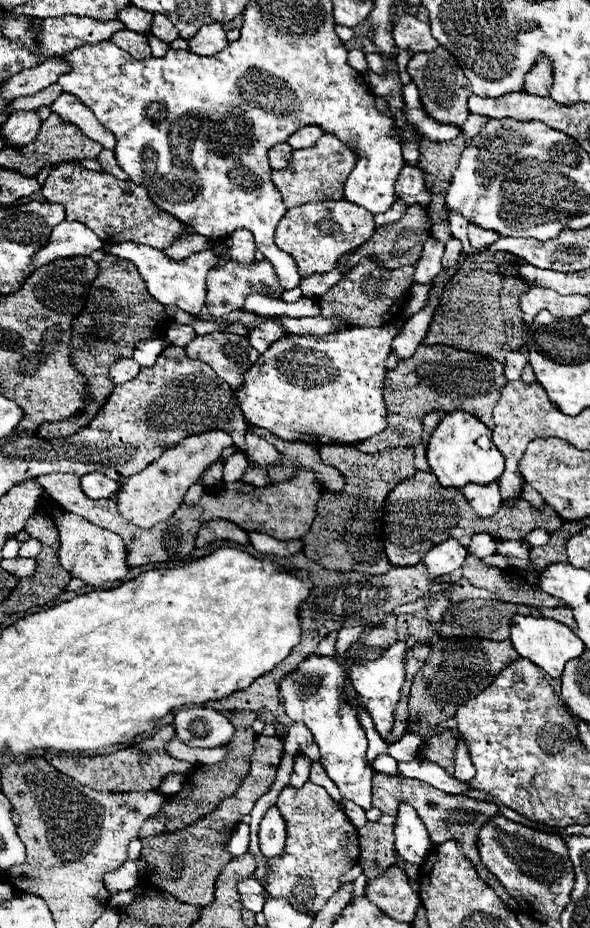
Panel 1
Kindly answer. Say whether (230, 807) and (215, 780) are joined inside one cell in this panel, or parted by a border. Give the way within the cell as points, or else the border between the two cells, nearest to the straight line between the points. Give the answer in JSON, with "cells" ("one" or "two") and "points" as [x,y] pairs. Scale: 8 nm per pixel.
{"cells":"two","points":[[180,829],[190,826],[199,818],[212,812],[225,798],[233,796],[241,785],[243,778],[249,773],[255,743]]}

